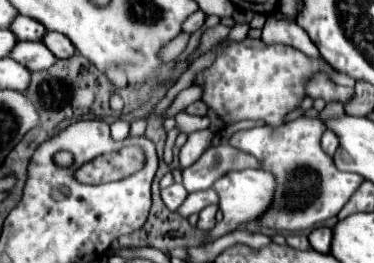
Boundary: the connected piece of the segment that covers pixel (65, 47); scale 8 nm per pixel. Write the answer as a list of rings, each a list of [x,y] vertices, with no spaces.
[[[50,31],[50,33],[46,33],[46,37],[42,37],[42,43],[54,53],[56,59],[66,59],[76,51],[74,45],[62,33],[52,33]]]

